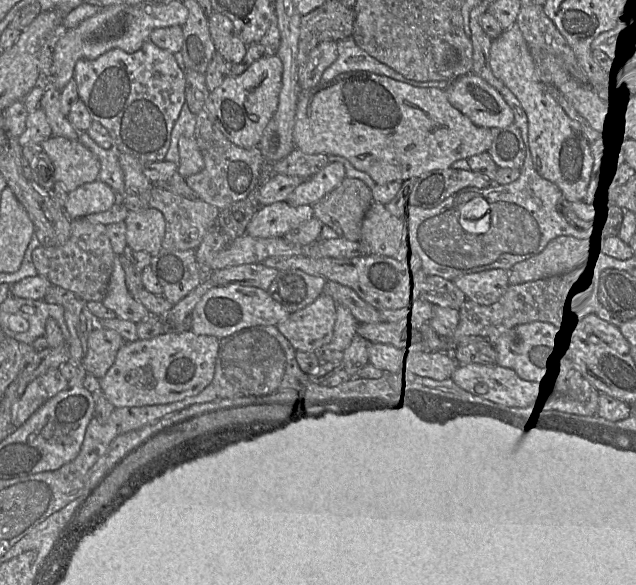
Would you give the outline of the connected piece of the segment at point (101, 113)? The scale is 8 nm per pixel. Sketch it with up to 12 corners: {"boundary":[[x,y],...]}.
{"boundary":[[151,40],[74,68],[114,146],[164,161],[185,103],[173,53]]}

